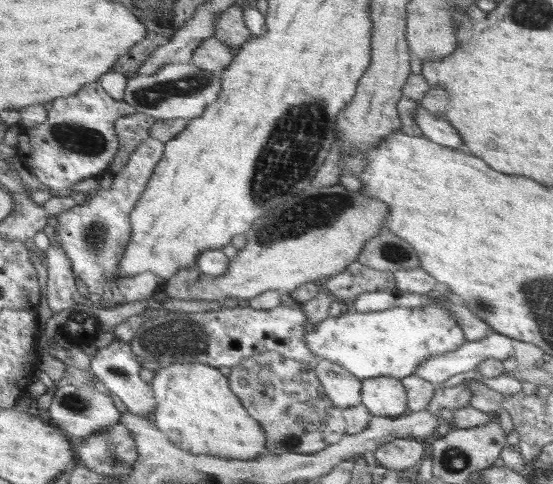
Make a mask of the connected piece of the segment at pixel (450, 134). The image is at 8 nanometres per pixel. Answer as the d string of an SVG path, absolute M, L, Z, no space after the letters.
M419 103L413 115L415 123L423 132L423 136L435 143L442 144L443 147L451 149L464 149L461 134L445 119L431 115L425 107Z

